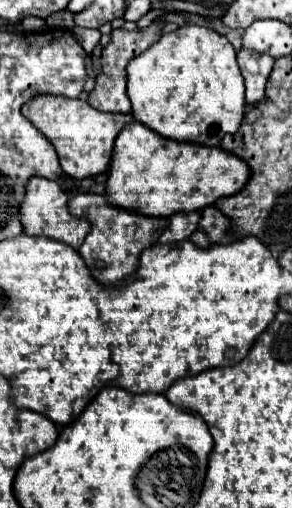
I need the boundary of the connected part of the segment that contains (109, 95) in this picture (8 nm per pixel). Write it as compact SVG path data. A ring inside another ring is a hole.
M155 20L153 24L141 30L117 28L111 32L111 40L107 46L103 46L103 52L101 52L101 72L95 76L95 88L89 92L89 100L87 100L93 108L103 110L103 112L119 112L119 114L131 112L131 102L127 98L125 68L131 58L139 56L141 52L145 52L151 44L155 44L161 38L161 30L163 30L163 20Z

